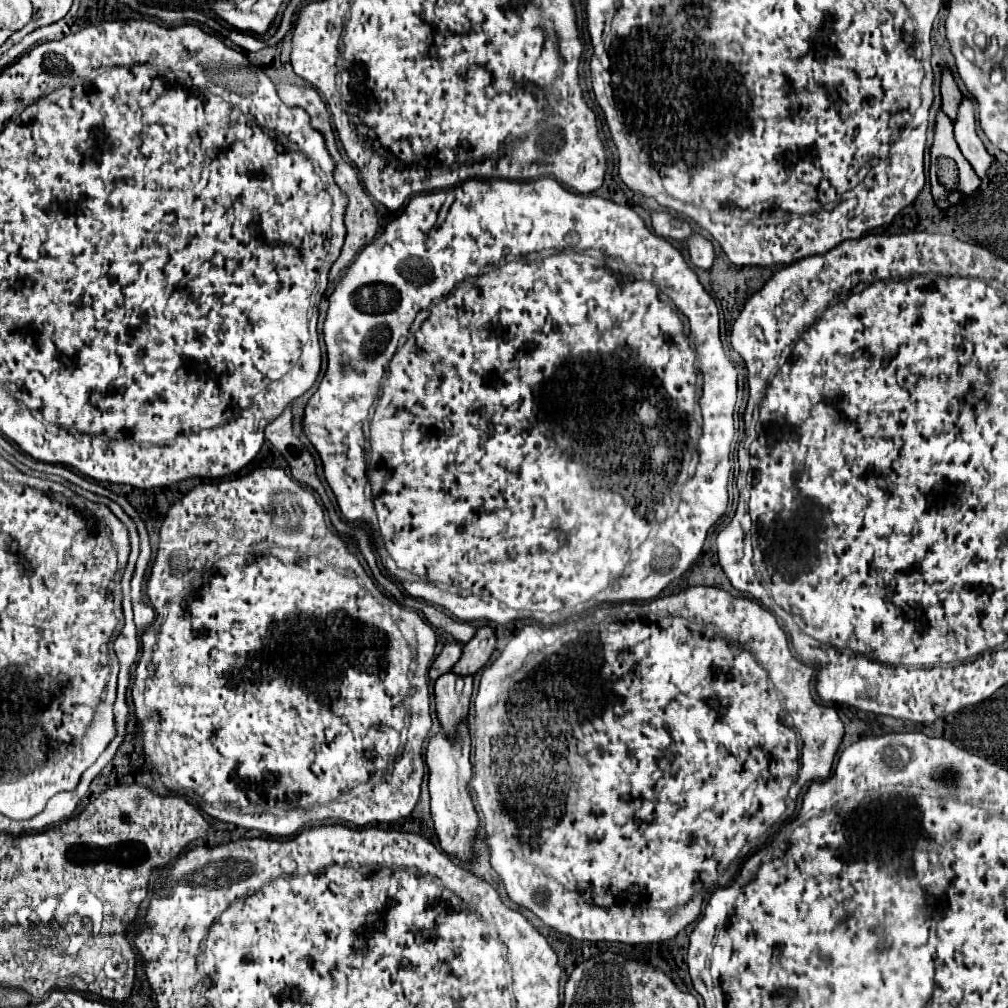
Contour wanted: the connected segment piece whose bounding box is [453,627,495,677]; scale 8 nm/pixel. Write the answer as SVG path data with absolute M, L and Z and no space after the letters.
M481 627L475 637L463 645L463 655L453 667L455 675L475 675L491 657L495 649L495 635L491 627Z

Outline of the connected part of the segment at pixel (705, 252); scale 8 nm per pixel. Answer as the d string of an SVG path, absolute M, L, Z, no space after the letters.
M693 233L693 235L687 239L687 245L689 245L691 263L693 263L695 267L701 267L701 269L711 269L711 265L713 265L713 261L715 261L715 251L713 251L711 241L707 241L705 237Z

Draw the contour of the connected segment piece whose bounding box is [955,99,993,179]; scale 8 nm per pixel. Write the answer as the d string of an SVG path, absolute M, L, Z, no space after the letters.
M963 99L961 107L959 107L959 117L955 121L955 139L959 143L961 153L971 163L973 171L983 179L993 163L993 157L987 153L985 145L981 143L981 139L975 131L973 103L969 99Z

